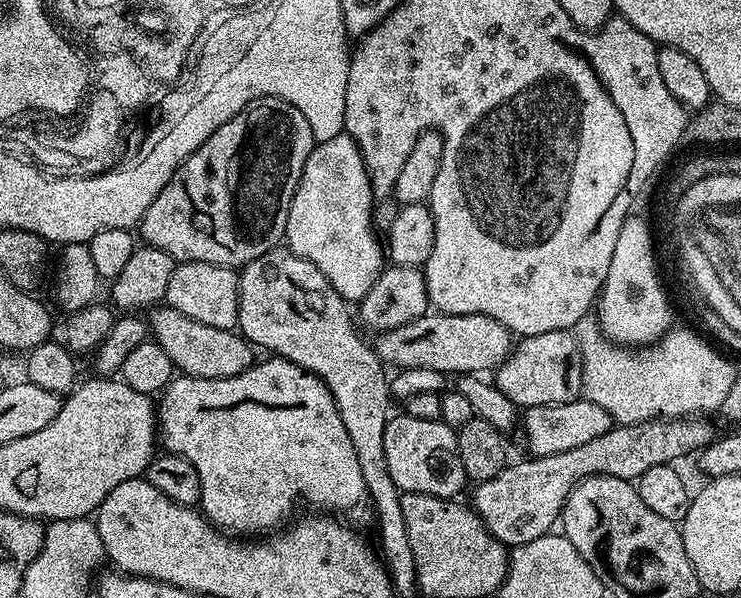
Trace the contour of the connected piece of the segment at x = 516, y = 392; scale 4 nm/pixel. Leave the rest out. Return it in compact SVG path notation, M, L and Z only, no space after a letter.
M568 330L523 337L507 360L495 369L494 383L520 410L577 399L582 392L580 341Z

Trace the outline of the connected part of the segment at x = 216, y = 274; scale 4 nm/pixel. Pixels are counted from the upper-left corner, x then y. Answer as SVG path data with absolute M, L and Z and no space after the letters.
M210 262L177 263L174 274L170 274L170 286L166 286L164 300L167 307L178 310L178 314L186 314L186 318L194 318L194 322L206 322L206 326L214 326L218 330L235 329L238 325L238 302L240 301L240 278L237 269Z

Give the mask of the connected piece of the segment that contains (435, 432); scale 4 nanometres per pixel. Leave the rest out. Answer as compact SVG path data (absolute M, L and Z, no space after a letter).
M407 414L393 415L386 426L386 466L390 466L390 478L400 487L401 493L430 494L443 500L459 497L466 485L462 454L458 454L457 429L446 426L444 421L410 418Z

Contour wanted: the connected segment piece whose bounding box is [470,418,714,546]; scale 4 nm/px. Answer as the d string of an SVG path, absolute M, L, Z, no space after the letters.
M681 418L679 420L647 420L641 424L614 426L606 434L586 442L582 446L574 446L574 450L562 450L562 454L549 456L532 456L528 460L509 463L492 480L482 480L475 485L476 493L470 499L471 507L476 509L480 521L488 527L490 534L498 538L506 546L524 544L542 538L557 527L561 519L564 503L569 494L586 478L591 476L609 476L633 482L640 479L650 466L680 462L683 456L699 453L714 438L712 424L708 418Z

